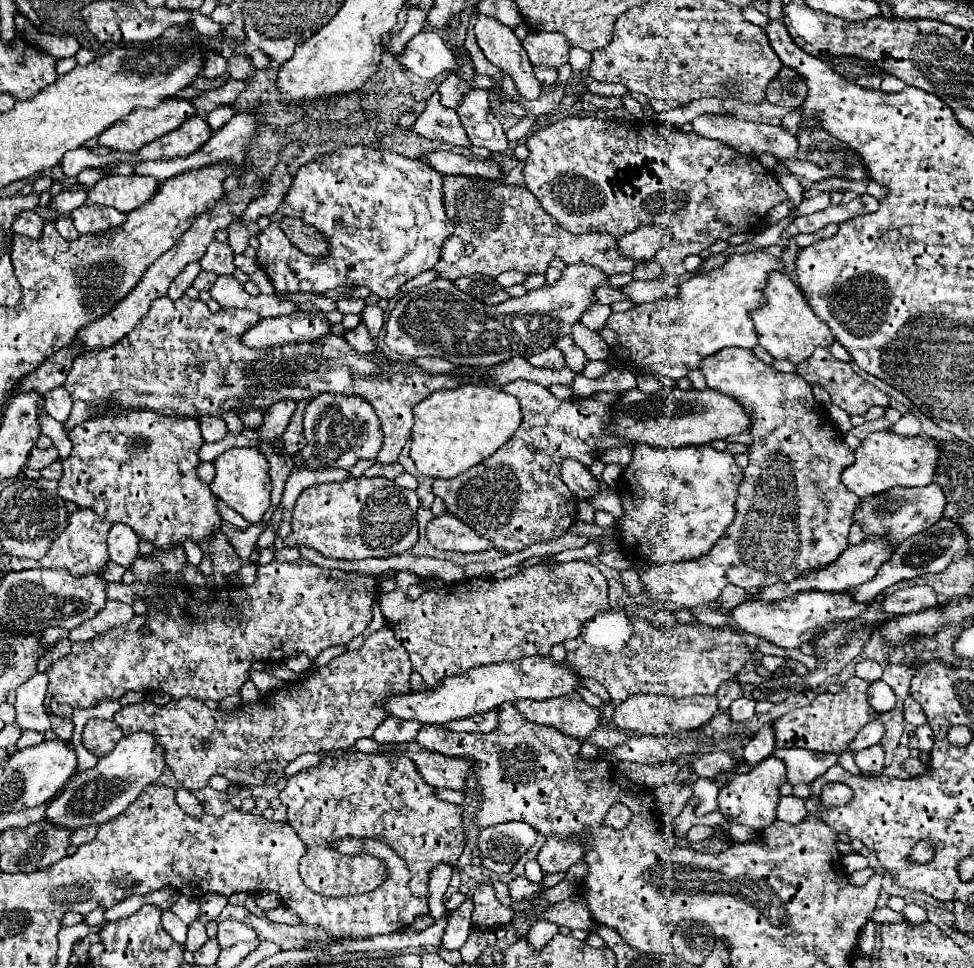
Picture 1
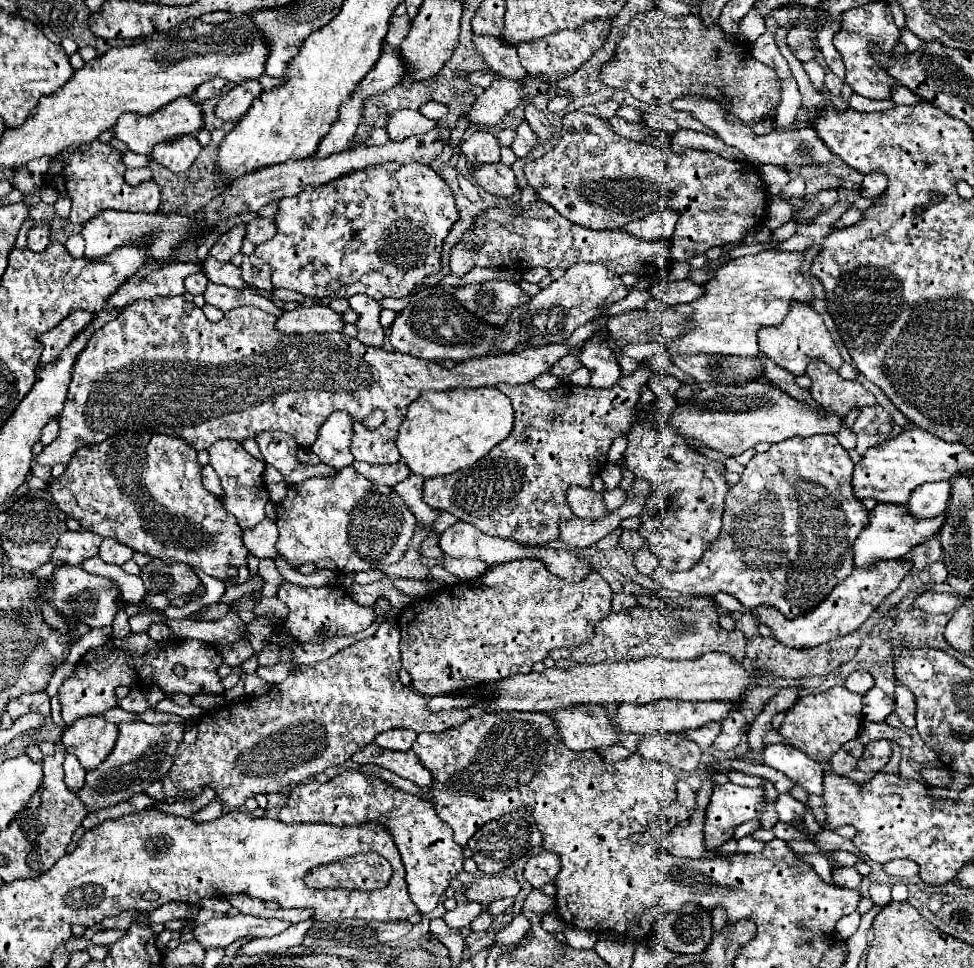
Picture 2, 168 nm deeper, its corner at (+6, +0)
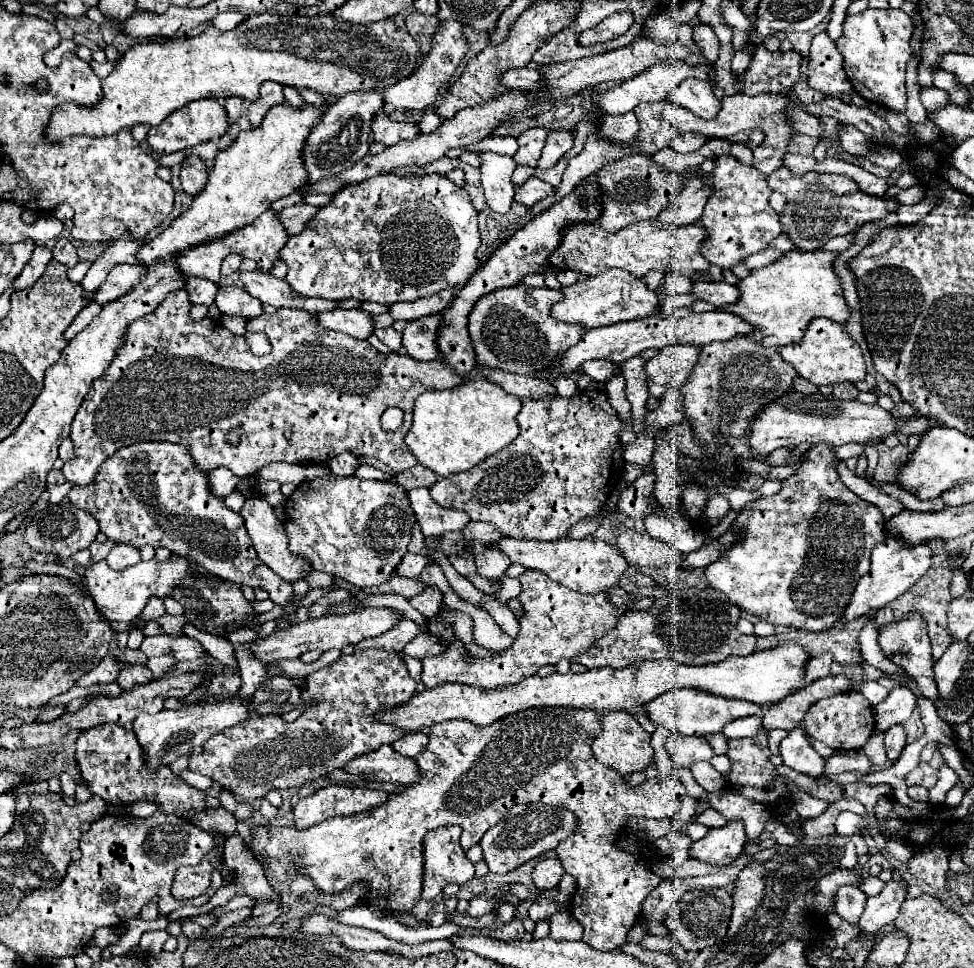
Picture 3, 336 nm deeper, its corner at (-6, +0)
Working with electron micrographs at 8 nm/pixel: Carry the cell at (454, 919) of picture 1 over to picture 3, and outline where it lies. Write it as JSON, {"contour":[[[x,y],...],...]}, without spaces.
{"contour":[[[476,897],[476,899],[470,901],[468,915],[470,917],[482,917],[482,915],[490,913],[494,907],[496,907],[496,899],[492,899],[492,897]]]}

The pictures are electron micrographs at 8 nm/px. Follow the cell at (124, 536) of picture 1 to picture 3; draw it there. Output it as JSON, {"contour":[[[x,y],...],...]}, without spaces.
{"contour":[[[116,545],[108,557],[106,557],[106,563],[112,567],[112,569],[126,569],[130,565],[136,565],[140,561],[140,551],[130,547],[130,545]]]}

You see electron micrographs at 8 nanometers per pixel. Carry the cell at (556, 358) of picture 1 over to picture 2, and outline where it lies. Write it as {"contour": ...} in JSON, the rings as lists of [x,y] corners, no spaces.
{"contour":[[[566,355],[550,367],[550,373],[554,373],[554,377],[558,377],[558,379],[568,377],[574,369],[578,369],[578,363],[580,363],[578,355]]]}

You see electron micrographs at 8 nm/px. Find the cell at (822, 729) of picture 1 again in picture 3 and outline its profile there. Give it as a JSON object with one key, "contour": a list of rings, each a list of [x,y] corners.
{"contour":[[[850,691],[850,693],[840,693],[834,697],[826,697],[822,701],[818,701],[816,705],[810,707],[810,711],[806,713],[804,721],[802,721],[806,733],[816,739],[826,743],[828,747],[836,749],[836,751],[848,751],[848,749],[862,749],[864,743],[868,741],[868,737],[874,731],[874,711],[872,705],[866,703],[866,697],[862,697],[862,693],[858,691]]]}

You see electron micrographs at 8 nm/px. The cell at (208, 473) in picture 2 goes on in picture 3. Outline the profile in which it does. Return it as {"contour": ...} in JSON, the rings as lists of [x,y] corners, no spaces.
{"contour":[[[234,491],[232,495],[228,495],[226,499],[224,499],[224,505],[228,507],[228,509],[232,509],[234,513],[240,513],[240,509],[242,509],[242,505],[244,505],[244,497],[238,493],[238,491]]]}

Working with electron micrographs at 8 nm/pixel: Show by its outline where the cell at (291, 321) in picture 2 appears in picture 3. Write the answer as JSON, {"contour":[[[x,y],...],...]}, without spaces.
{"contour":[[[334,309],[316,317],[322,327],[346,333],[354,339],[368,339],[374,333],[374,319],[370,313],[364,313],[362,309]]]}

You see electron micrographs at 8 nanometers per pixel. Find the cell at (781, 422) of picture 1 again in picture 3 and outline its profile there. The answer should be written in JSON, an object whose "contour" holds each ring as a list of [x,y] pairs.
{"contour":[[[816,445],[806,453],[806,461],[796,475],[782,481],[782,491],[772,497],[752,501],[750,509],[742,509],[734,521],[740,527],[740,539],[726,555],[706,567],[706,579],[730,597],[742,611],[752,613],[772,625],[792,625],[802,631],[822,633],[842,619],[846,605],[856,589],[858,579],[870,569],[872,547],[886,537],[880,509],[868,505],[854,495],[834,469],[836,457],[830,445]]]}

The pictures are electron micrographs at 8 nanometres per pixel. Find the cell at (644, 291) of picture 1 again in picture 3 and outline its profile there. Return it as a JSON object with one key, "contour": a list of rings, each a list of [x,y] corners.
{"contour":[[[696,281],[694,283],[694,289],[692,293],[702,299],[702,301],[708,301],[708,303],[714,303],[716,307],[726,307],[726,305],[732,305],[740,299],[738,295],[738,289],[734,285],[728,285],[726,281]]]}

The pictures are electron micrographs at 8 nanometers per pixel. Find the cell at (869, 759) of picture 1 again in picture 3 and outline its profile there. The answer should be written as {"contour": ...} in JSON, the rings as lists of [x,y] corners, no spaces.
{"contour":[[[894,725],[886,731],[886,739],[884,739],[884,745],[886,745],[886,755],[888,755],[888,761],[894,763],[902,749],[906,747],[906,731],[902,725]]]}

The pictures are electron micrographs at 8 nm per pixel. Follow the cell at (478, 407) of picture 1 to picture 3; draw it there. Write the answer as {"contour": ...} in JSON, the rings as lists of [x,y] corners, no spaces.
{"contour":[[[476,373],[450,391],[422,393],[414,403],[414,423],[404,441],[418,463],[440,477],[468,471],[516,439],[518,423],[514,417],[520,413],[520,405],[518,397],[508,395],[500,385]]]}

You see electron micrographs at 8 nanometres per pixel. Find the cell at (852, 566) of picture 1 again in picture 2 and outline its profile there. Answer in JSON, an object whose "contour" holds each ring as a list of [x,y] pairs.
{"contour":[[[876,505],[870,511],[868,525],[860,531],[858,539],[854,541],[854,567],[872,569],[878,561],[890,561],[906,555],[906,551],[918,545],[918,541],[926,541],[926,537],[938,533],[942,521],[944,515],[934,517],[934,521],[914,521],[912,517],[906,517],[906,505]]]}

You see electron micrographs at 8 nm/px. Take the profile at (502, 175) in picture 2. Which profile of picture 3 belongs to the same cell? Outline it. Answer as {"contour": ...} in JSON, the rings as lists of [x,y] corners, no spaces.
{"contour":[[[530,177],[524,185],[516,187],[516,201],[522,205],[536,205],[538,201],[542,201],[544,197],[550,197],[556,193],[556,187],[552,187],[550,183],[540,181],[538,177]]]}

